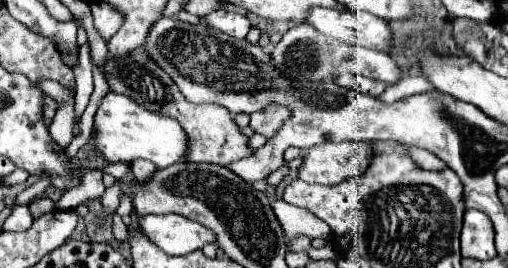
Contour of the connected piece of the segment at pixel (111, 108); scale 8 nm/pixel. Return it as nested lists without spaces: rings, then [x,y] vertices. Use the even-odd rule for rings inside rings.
[[[115,92],[105,94],[101,100],[101,106],[95,114],[93,138],[97,142],[97,156],[101,156],[105,162],[131,162],[135,158],[145,158],[151,160],[157,168],[167,168],[185,160],[189,148],[189,138],[177,120],[145,110],[129,96]]]

